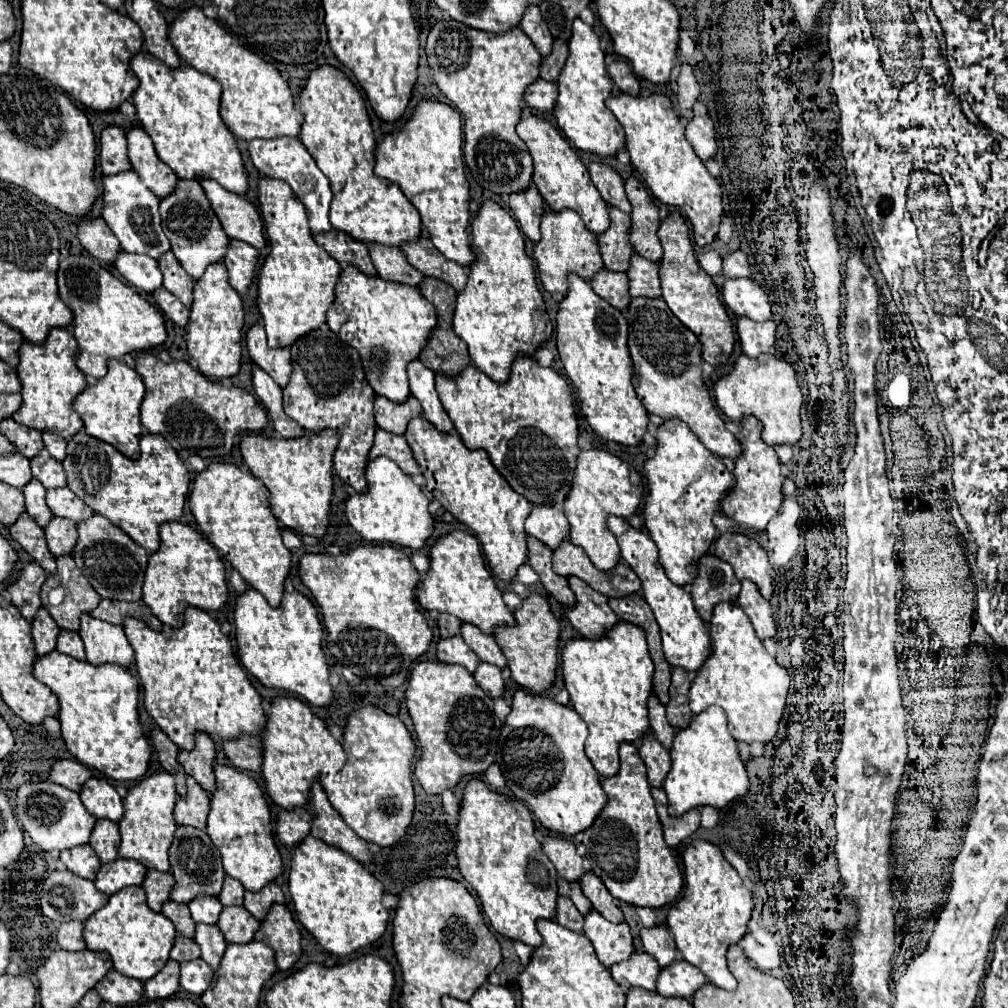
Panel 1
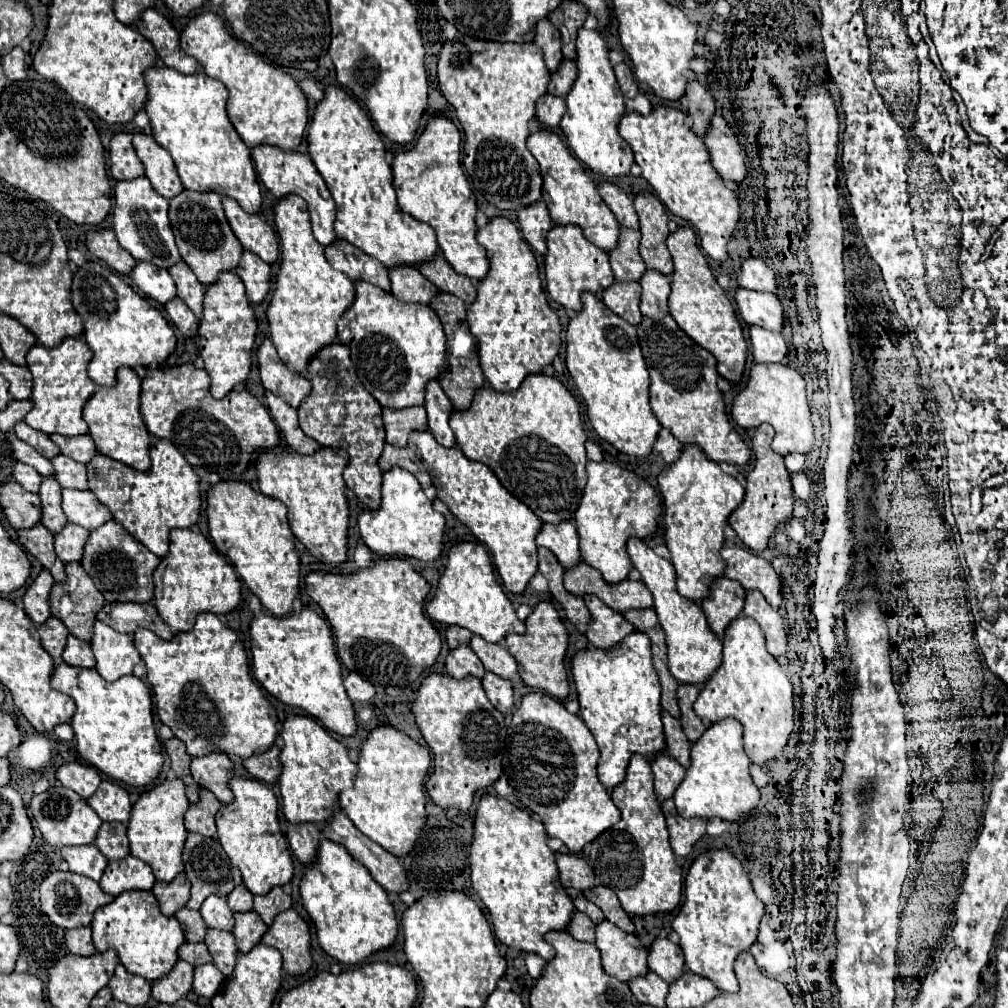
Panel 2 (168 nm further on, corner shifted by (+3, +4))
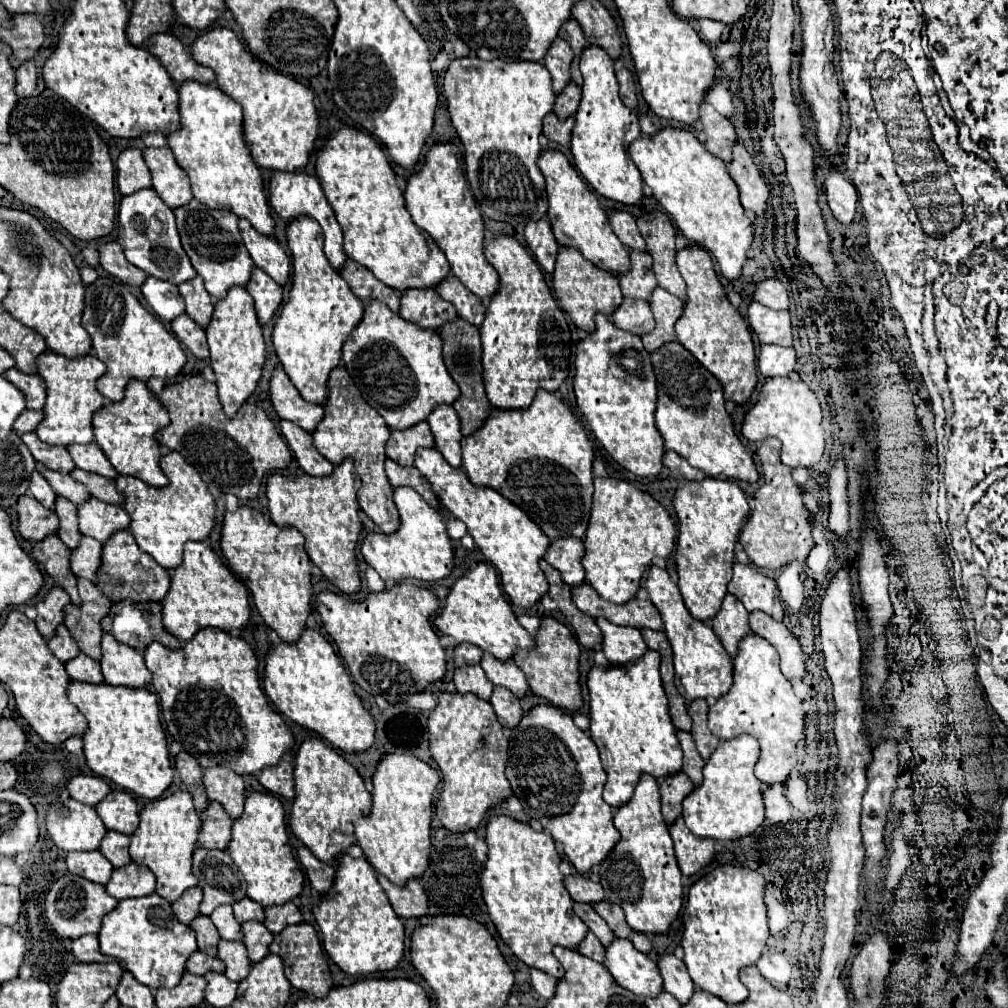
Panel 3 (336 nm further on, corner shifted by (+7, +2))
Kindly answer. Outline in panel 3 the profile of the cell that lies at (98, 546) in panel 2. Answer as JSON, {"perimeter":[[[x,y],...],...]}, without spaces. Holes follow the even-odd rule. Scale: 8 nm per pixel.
{"perimeter":[[[116,531],[102,545],[102,563],[100,563],[100,569],[96,573],[96,587],[112,603],[118,603],[124,599],[132,599],[136,603],[162,601],[162,597],[166,595],[166,591],[170,587],[170,571],[162,569],[150,555],[142,553],[138,549],[138,545],[134,543],[134,537],[130,537],[128,531]],[[144,557],[148,559],[148,563],[142,561]]]}

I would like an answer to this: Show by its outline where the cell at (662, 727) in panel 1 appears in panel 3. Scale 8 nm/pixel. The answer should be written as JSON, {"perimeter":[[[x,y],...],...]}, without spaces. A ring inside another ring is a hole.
{"perimeter":[[[676,731],[676,737],[680,741],[680,747],[684,751],[684,765],[682,771],[692,779],[694,785],[702,783],[702,767],[704,767],[704,759],[698,755],[696,745],[692,741],[692,735],[686,731]]]}

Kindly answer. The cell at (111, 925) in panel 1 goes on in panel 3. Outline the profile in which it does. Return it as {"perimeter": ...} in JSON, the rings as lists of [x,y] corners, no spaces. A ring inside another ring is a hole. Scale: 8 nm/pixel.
{"perimeter":[[[156,893],[122,899],[120,905],[106,913],[106,917],[102,919],[98,939],[100,951],[104,955],[124,963],[124,967],[134,975],[138,983],[154,989],[178,985],[186,959],[198,949],[194,931],[188,925],[180,923],[170,909],[170,901],[158,897]]]}

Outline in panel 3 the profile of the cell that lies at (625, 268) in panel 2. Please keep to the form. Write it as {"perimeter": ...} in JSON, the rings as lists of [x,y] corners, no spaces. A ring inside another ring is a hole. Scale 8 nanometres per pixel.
{"perimeter":[[[630,249],[630,269],[620,273],[620,289],[624,297],[648,299],[652,289],[658,285],[652,273],[652,257],[648,253],[632,253]]]}

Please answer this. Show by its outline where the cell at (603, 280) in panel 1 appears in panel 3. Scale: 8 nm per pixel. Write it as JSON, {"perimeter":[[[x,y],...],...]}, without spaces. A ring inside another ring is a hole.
{"perimeter":[[[624,299],[622,305],[610,315],[610,319],[614,321],[616,327],[636,335],[642,335],[654,327],[654,317],[648,301]]]}

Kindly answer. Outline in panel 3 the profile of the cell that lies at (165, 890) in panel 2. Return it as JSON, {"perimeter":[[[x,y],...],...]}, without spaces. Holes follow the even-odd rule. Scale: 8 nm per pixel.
{"perimeter":[[[200,887],[188,889],[182,897],[178,897],[178,901],[172,903],[172,911],[176,913],[178,921],[182,921],[182,923],[188,925],[188,921],[192,921],[198,915],[198,903],[200,901],[202,901]]]}

